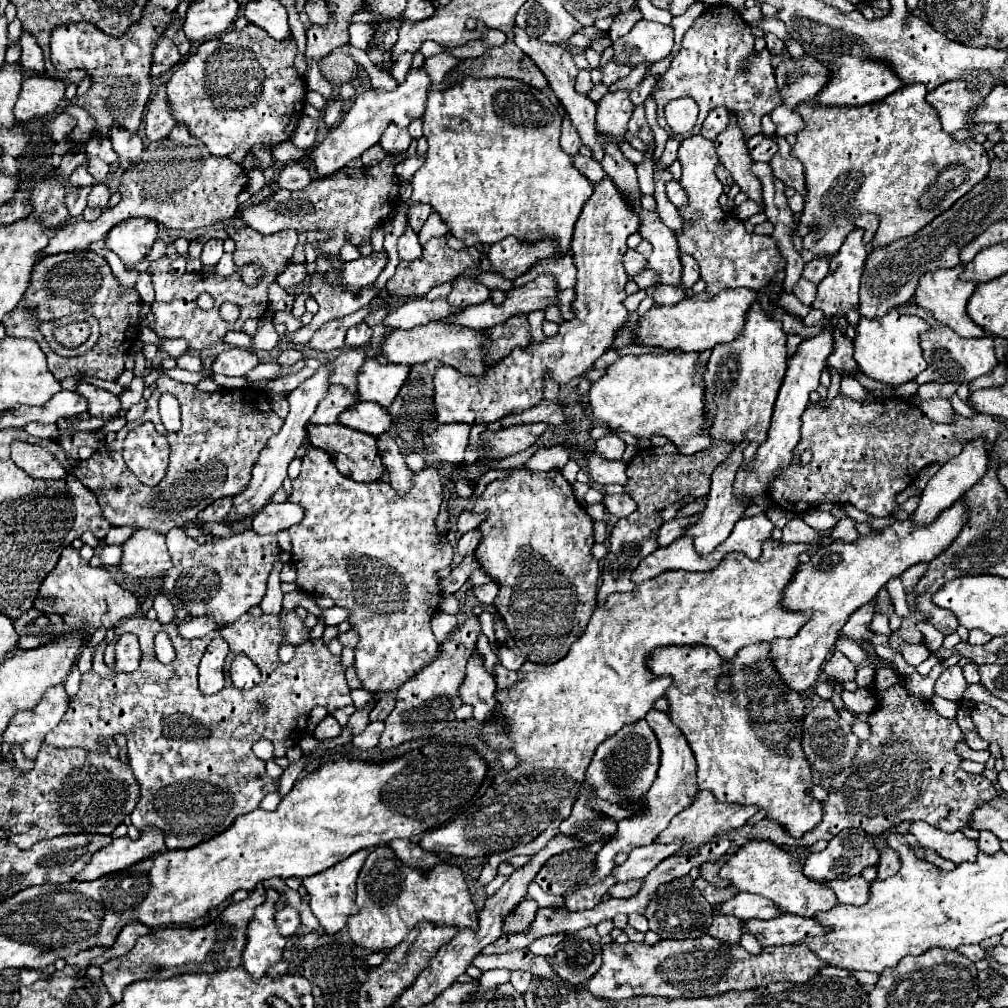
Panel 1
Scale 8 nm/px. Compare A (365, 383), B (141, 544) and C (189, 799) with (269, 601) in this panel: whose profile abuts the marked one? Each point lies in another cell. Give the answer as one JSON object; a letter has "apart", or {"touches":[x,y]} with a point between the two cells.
{"A":"apart","B":"apart","C":{"touches":[271,614]}}

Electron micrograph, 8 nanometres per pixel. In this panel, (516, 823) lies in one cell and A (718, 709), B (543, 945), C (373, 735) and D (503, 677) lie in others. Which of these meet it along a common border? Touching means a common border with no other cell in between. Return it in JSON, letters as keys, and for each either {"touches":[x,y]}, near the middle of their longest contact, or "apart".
{"A":{"touches":[693,644]},"B":"apart","C":"apart","D":{"touches":[511,685]}}

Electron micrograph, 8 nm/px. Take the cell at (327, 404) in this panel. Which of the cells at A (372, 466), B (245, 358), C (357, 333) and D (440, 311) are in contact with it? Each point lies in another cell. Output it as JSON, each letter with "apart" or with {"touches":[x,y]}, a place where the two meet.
{"A":{"touches":[323,424]},"B":"apart","C":"apart","D":"apart"}

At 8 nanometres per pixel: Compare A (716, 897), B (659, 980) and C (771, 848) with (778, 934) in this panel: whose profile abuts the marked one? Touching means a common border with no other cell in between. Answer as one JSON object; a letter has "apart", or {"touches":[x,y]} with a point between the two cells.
{"A":"apart","B":{"touches":[784,944]},"C":{"touches":[799,915]}}

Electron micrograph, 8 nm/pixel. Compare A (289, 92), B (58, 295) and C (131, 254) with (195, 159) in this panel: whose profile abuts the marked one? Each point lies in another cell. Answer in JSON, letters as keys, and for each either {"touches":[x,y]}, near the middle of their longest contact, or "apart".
{"A":{"touches":[201,141]},"B":{"touches":[50,254]},"C":{"touches":[128,220]}}

